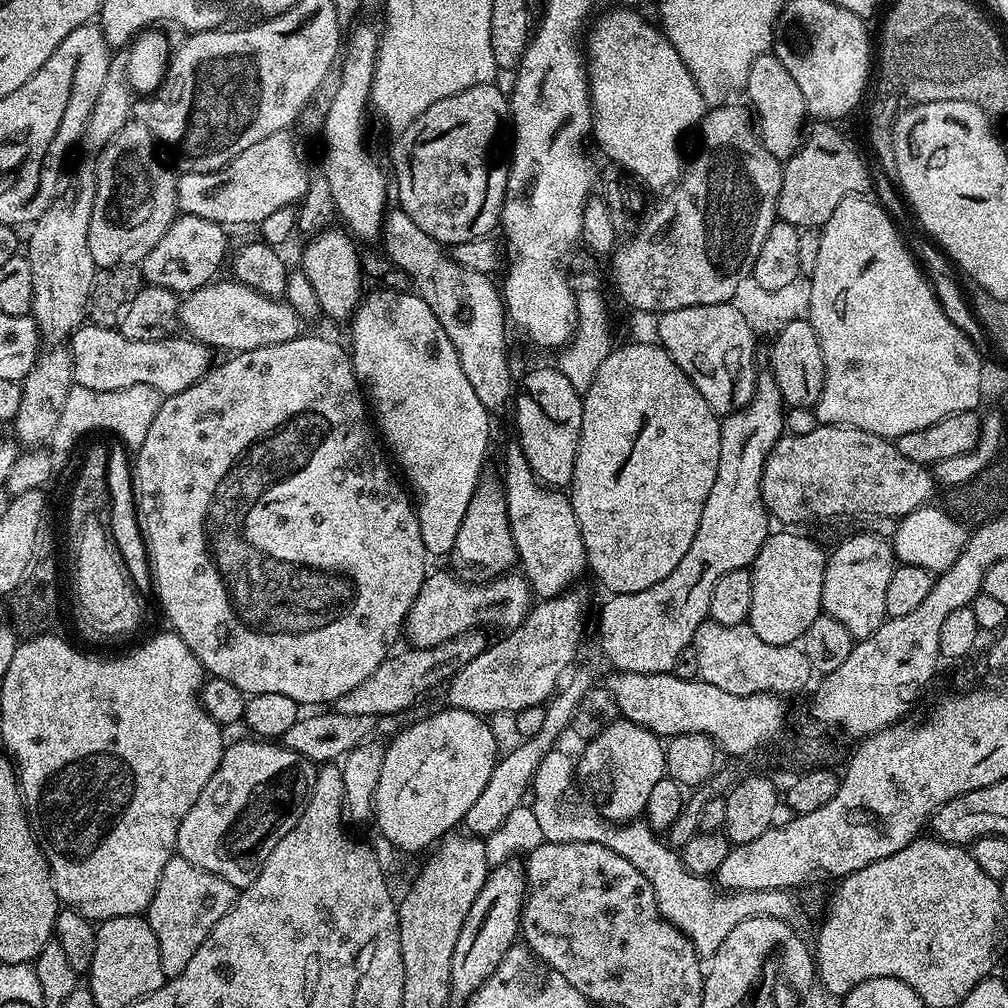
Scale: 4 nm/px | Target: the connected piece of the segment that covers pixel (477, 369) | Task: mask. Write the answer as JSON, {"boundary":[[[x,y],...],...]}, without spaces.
{"boundary":[[[398,206],[385,215],[383,244],[382,252],[391,260],[391,267],[400,268],[412,277],[416,295],[434,310],[434,318],[442,322],[442,330],[446,330],[446,338],[454,342],[458,362],[462,362],[462,371],[466,373],[474,394],[478,394],[478,402],[482,402],[492,414],[507,404],[509,407],[514,396],[514,377],[508,365],[509,349],[504,349],[506,313],[502,292],[497,285],[496,288],[492,285],[493,277],[458,266],[445,245],[430,238],[430,234],[420,229],[414,218]]]}

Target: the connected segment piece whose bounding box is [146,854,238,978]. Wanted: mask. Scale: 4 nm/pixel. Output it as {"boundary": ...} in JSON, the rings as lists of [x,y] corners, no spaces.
{"boundary":[[[178,854],[168,859],[146,913],[150,930],[154,930],[154,938],[158,938],[158,958],[162,958],[162,974],[166,978],[186,970],[198,946],[202,946],[210,930],[222,922],[224,915],[235,904],[237,895],[238,889],[226,882],[226,878],[210,874],[210,870],[202,870]]]}

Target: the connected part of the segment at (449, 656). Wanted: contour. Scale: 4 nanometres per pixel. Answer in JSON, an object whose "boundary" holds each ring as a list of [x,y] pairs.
{"boundary":[[[480,630],[464,632],[461,636],[455,636],[453,640],[447,640],[445,644],[439,644],[433,648],[413,648],[409,647],[408,652],[400,652],[389,655],[388,659],[383,660],[350,694],[342,694],[342,698],[334,701],[335,711],[342,714],[358,714],[359,716],[395,716],[404,714],[404,711],[415,702],[419,696],[427,694],[431,688],[436,688],[451,680],[453,674],[470,658],[478,658],[482,650],[486,647],[485,633]]]}

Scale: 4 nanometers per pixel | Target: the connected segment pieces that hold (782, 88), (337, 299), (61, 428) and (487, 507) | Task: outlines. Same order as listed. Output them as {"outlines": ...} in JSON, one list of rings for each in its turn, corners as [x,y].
{"outlines":[[[[766,51],[750,66],[746,93],[747,103],[754,113],[754,123],[760,134],[760,141],[770,154],[778,161],[786,161],[800,149],[806,135],[806,117],[808,107],[806,98],[802,98],[802,90],[798,90],[798,82],[787,72],[786,66],[771,51]]],[[[329,226],[313,235],[307,241],[309,244],[305,246],[298,264],[304,270],[306,278],[310,280],[310,284],[317,294],[321,313],[325,317],[328,315],[332,320],[347,321],[356,311],[362,299],[362,291],[360,292],[360,280],[362,281],[361,253],[358,249],[356,250],[357,241],[347,231],[337,228]]],[[[74,386],[70,394],[66,394],[66,403],[62,406],[62,415],[58,418],[58,426],[54,426],[48,446],[53,452],[68,452],[80,436],[87,432],[96,432],[101,428],[104,432],[113,432],[115,439],[129,449],[135,450],[146,442],[146,433],[150,430],[150,422],[154,422],[154,414],[158,414],[162,394],[154,390],[154,386],[126,386],[126,390],[90,390]]],[[[481,479],[470,498],[470,506],[466,506],[466,516],[458,526],[458,534],[454,538],[454,546],[450,553],[451,567],[461,577],[483,582],[489,578],[505,575],[513,563],[517,563],[514,534],[510,530],[510,518],[506,510],[506,494],[504,485],[499,479]]]]}

